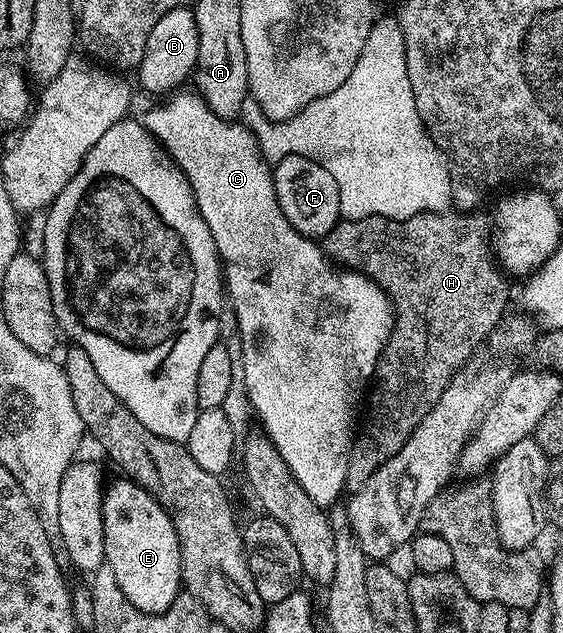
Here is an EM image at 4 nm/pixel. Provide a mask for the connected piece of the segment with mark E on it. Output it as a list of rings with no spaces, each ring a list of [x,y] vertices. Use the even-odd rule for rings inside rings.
[[[118,478],[106,485],[103,493],[103,525],[105,526],[105,563],[113,570],[113,578],[117,578],[117,586],[121,586],[121,594],[125,594],[125,598],[129,598],[129,602],[133,602],[133,606],[137,606],[137,610],[148,612],[149,614],[157,614],[169,610],[169,606],[173,606],[173,602],[181,595],[181,585],[183,583],[183,575],[181,574],[181,550],[177,542],[177,530],[173,530],[173,522],[169,518],[169,514],[155,501],[149,492],[146,492],[141,485],[133,480],[126,478]]]

